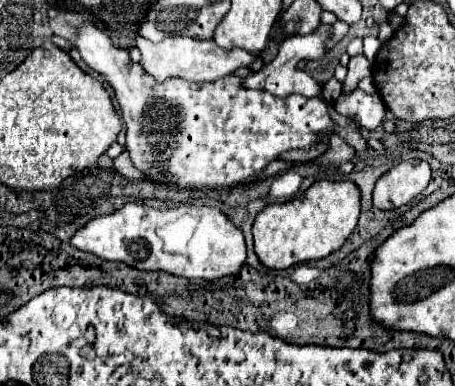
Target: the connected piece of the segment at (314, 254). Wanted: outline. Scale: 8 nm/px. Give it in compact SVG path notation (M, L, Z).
M314 182L304 196L264 208L252 226L254 250L266 268L284 270L308 260L320 260L342 248L360 218L360 190L354 182Z

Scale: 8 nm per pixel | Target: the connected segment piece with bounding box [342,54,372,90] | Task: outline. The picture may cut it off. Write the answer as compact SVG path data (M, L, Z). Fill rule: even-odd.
M364 54L350 58L350 62L348 62L348 76L346 76L346 80L342 82L344 88L346 88L346 90L354 90L354 86L358 86L358 82L360 82L362 78L372 76L370 68L372 68L372 64L366 60Z

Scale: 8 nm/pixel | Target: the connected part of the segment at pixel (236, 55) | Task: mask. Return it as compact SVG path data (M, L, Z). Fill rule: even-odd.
M172 36L166 38L162 42L150 42L146 38L136 38L136 46L142 52L142 68L152 74L156 80L166 80L166 78L184 78L184 80L192 80L192 82L210 82L210 80L218 80L224 78L240 68L250 68L260 54L252 54L246 52L242 48L232 48L232 50L224 50L218 48L214 44L214 40L198 40L192 36Z

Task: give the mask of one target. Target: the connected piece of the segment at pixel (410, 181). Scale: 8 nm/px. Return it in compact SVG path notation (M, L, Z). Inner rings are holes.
M408 160L384 176L378 178L374 188L374 206L380 210L400 208L410 204L430 182L430 166L428 162Z

